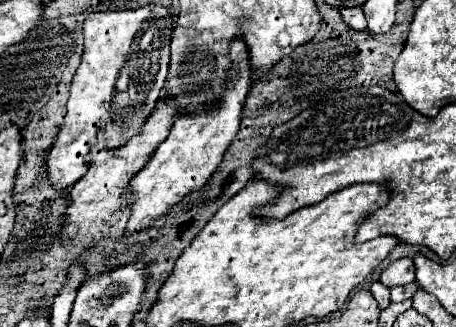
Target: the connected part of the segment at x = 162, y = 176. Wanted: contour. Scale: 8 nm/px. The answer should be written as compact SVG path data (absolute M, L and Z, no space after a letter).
M241 38L231 42L229 56L233 62L233 70L239 74L231 76L227 90L225 90L225 100L209 114L201 114L195 118L193 116L179 116L175 120L167 140L159 144L159 148L155 150L149 164L133 178L133 184L129 186L127 196L123 196L125 206L131 208L125 236L131 236L133 232L141 232L145 228L151 228L153 222L159 220L161 216L169 214L169 210L173 210L173 206L179 204L183 200L183 196L187 196L189 192L201 190L207 184L209 176L219 166L219 162L223 160L227 146L231 144L231 140L235 138L235 134L239 130L243 102L245 102L247 92L251 88L249 54L247 54L245 42L241 42Z

